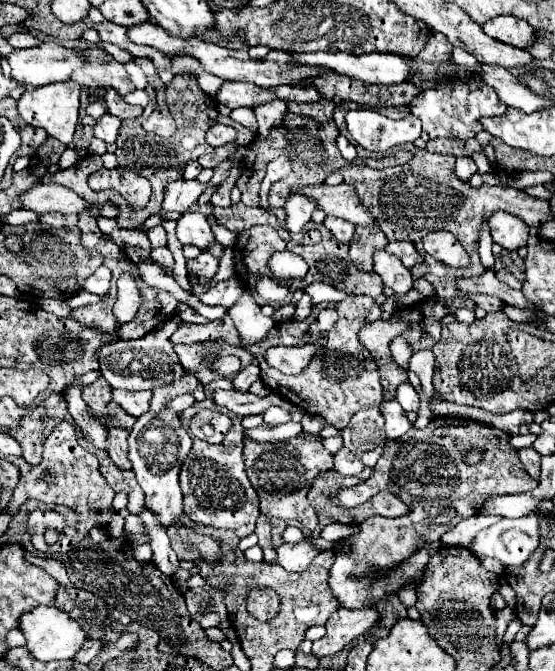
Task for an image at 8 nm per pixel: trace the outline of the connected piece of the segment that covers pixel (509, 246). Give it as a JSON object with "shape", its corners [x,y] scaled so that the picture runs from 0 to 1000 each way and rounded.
{"shape":[[[894,314],[894,320],[886,320],[879,332],[890,359],[905,365],[912,374],[930,374],[948,365],[951,335],[941,326],[930,326],[930,320],[915,320],[912,314]]]}

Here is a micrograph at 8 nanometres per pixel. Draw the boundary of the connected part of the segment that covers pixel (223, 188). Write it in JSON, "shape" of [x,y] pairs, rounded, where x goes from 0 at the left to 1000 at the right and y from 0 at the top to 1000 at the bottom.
{"shape":[[[425,243],[425,249],[418,249],[411,267],[407,267],[400,276],[393,276],[393,282],[382,288],[378,303],[382,303],[382,306],[393,306],[393,308],[414,306],[414,285],[418,285],[418,279],[425,276],[429,264],[432,264],[432,246]]]}

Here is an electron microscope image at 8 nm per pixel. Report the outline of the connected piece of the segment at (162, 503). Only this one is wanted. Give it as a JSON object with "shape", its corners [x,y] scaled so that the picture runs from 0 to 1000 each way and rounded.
{"shape":[[[263,613],[252,618],[231,651],[231,684],[238,690],[238,702],[263,738],[263,756],[281,762],[295,782],[310,782],[328,768],[328,732],[321,723],[321,708],[328,696],[328,684],[346,669],[346,654],[335,639],[324,633],[324,624],[310,613]]]}

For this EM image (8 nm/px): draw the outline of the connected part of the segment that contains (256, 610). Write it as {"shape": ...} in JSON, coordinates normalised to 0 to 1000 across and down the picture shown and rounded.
{"shape":[[[461,878],[447,890],[447,911],[468,925],[490,923],[501,908],[505,908],[501,887],[490,878]]]}

